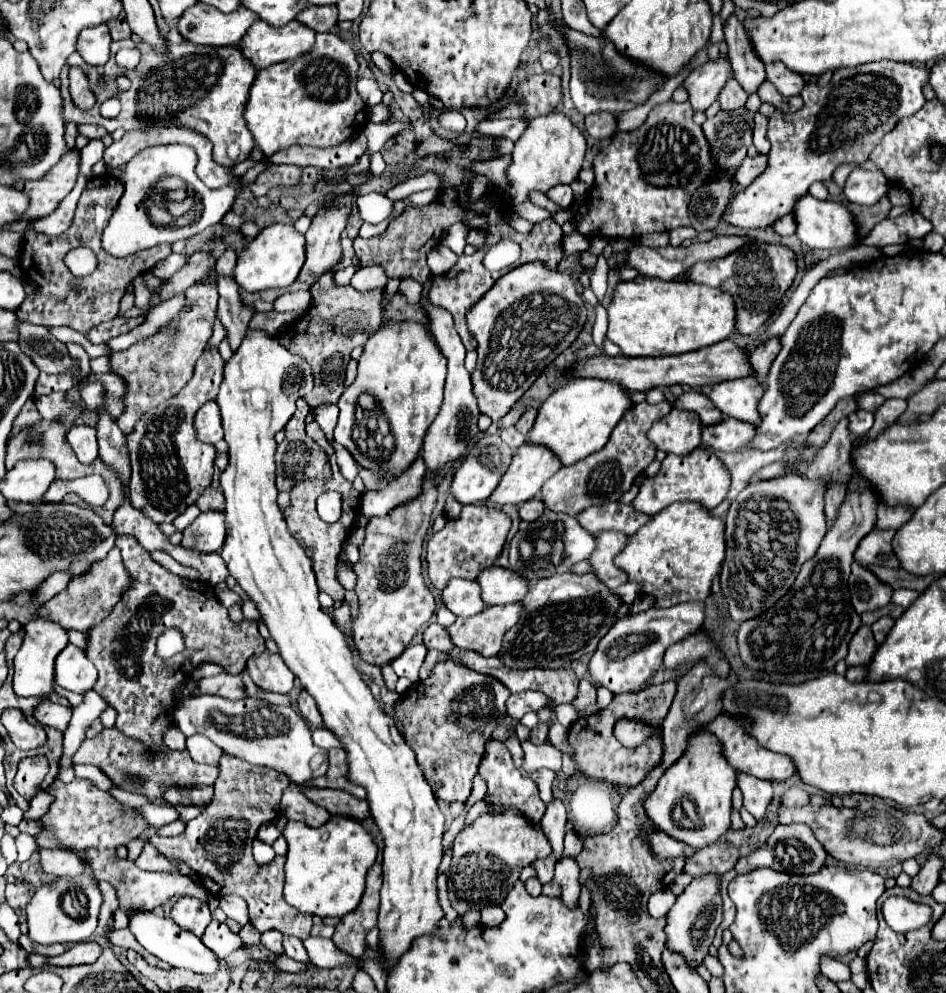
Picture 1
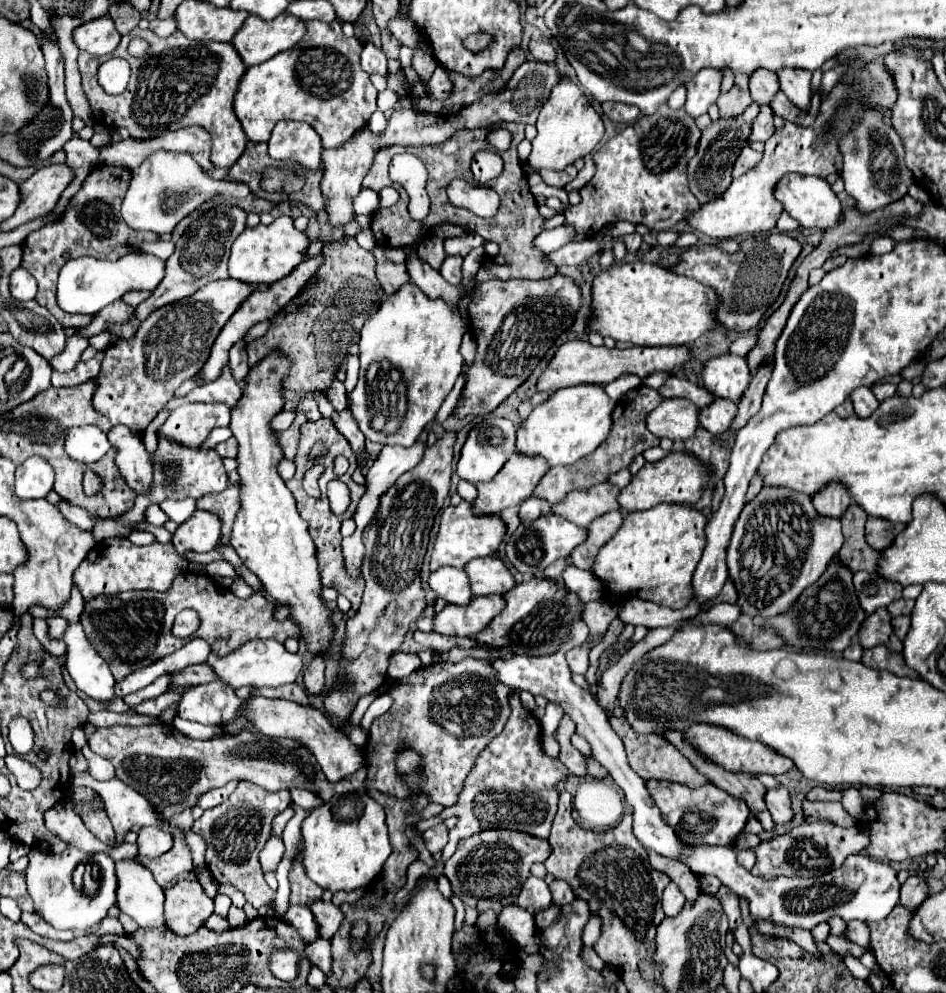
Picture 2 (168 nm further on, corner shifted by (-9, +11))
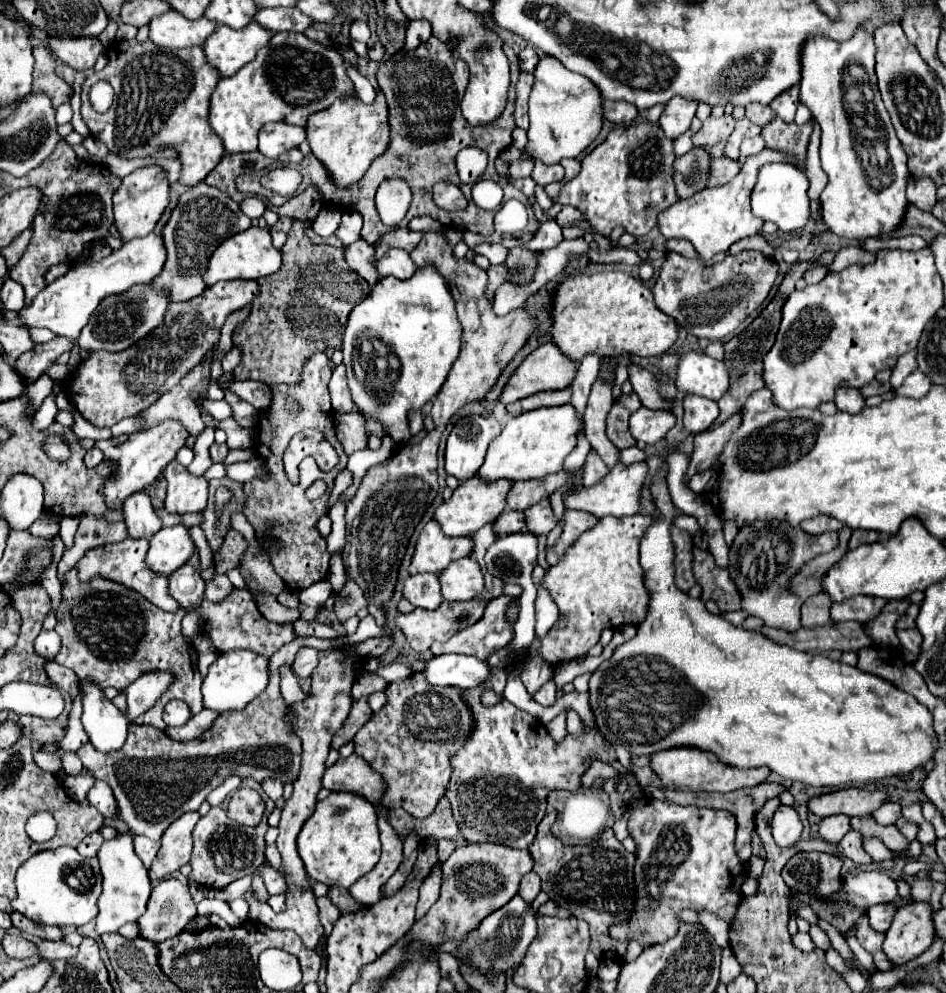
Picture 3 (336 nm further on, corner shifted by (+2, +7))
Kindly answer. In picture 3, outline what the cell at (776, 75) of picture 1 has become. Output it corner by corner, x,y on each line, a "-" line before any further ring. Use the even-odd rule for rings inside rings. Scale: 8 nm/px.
799,85
791,87
789,91
781,93
777,99
771,101
771,109
775,111
777,117
781,117
785,123
793,123
793,117
795,117
795,111
797,111
797,105
799,105
799,91
797,91

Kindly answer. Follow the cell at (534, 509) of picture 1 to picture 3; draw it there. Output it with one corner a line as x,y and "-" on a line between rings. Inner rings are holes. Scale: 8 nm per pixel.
503,511
497,521
493,523
493,533
497,537
501,535
511,535
511,533
521,533
525,527
525,515
521,511

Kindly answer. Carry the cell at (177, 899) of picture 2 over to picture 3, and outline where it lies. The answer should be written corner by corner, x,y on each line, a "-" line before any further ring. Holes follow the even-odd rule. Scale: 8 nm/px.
165,879
153,887
147,911
137,921
139,937
161,943
179,935
189,919
197,915
187,883
179,879

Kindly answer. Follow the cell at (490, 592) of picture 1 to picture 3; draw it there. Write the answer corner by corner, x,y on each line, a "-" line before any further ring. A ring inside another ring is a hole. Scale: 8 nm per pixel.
471,557
449,563
449,567
439,573
439,583
441,595
447,601
469,601
485,587
481,567

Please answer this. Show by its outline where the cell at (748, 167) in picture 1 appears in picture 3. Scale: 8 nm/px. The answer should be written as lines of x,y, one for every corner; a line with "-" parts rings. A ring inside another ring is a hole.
719,157
715,161
711,161
711,169
709,169
709,183
707,187
717,187
717,185
725,185
729,183
737,173
739,173
739,163
727,157

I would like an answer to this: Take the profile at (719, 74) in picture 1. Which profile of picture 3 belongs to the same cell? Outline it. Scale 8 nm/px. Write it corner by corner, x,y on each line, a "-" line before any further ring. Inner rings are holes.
673,97
659,117
659,127
665,131
665,135
669,135
669,139
677,139
689,129
691,119
695,117
695,109
697,109
695,101

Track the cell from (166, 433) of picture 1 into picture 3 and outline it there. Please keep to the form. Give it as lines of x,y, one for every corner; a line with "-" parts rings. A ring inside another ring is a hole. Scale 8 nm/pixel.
171,461
165,469
167,497
165,509
169,513
201,513
207,505
207,481
205,477
191,475
183,465

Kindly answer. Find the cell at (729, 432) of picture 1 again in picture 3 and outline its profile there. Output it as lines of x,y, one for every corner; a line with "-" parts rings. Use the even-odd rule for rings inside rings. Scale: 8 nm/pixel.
685,395
683,399
683,425
693,435
707,431
711,423
719,417
719,407
715,401
699,397
699,395

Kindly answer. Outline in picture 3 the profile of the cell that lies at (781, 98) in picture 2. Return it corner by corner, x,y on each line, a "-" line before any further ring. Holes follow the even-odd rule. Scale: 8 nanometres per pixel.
775,117
761,131
761,137
767,143
765,147
793,155
797,159
797,169
801,169
803,173
805,173
805,157
807,157
809,135
811,135
811,129
805,129
799,125
787,125
779,117

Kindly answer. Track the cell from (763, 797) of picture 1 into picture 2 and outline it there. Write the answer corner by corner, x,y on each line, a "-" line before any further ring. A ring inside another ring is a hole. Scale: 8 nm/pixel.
778,785
776,789
766,789
764,795
766,807
772,813
772,819
776,823
786,823
792,819
792,809
790,809
790,795
784,785

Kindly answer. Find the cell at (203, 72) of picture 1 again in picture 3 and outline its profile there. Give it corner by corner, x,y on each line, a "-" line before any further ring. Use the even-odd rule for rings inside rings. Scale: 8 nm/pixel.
137,39
133,41
115,41
107,47
107,57
109,65
101,73
93,73
91,77
85,79
81,87
81,117
83,123
89,127
95,139
107,145
109,153
125,159
139,159
139,157
149,157
155,155
163,149
173,149
177,153
177,159
181,161
181,177
179,183
193,187
201,183
207,173
221,161
223,157
223,143
221,139
211,131
207,117
209,117
209,97
219,81
219,73
205,63
205,53
201,47
187,47
181,51
167,51
151,41
139,43
-
99,79
105,79
113,85
115,89
115,101
107,113
95,113
89,105
87,93
93,83

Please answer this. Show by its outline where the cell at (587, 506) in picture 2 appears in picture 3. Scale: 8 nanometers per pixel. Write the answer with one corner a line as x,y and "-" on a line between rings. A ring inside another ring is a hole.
543,499
541,503
525,509
525,523
527,523
527,531
533,535
547,535
555,525
557,519
551,511
549,499

